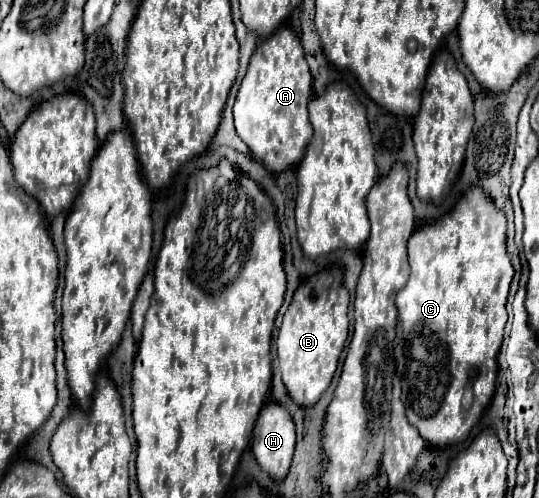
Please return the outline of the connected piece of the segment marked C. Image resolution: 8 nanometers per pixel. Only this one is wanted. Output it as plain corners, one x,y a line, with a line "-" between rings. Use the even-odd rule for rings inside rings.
474,186
448,214
422,224
412,232
412,238
408,240
408,260
410,280
396,294
396,376
402,382
402,402
406,406
408,422
430,446
450,446
468,436
494,394
498,372
496,358
508,318
506,300
514,278
514,270
506,254
506,216
494,206
490,196
480,190
480,186
-
466,390
474,396
468,410
462,408
462,396

